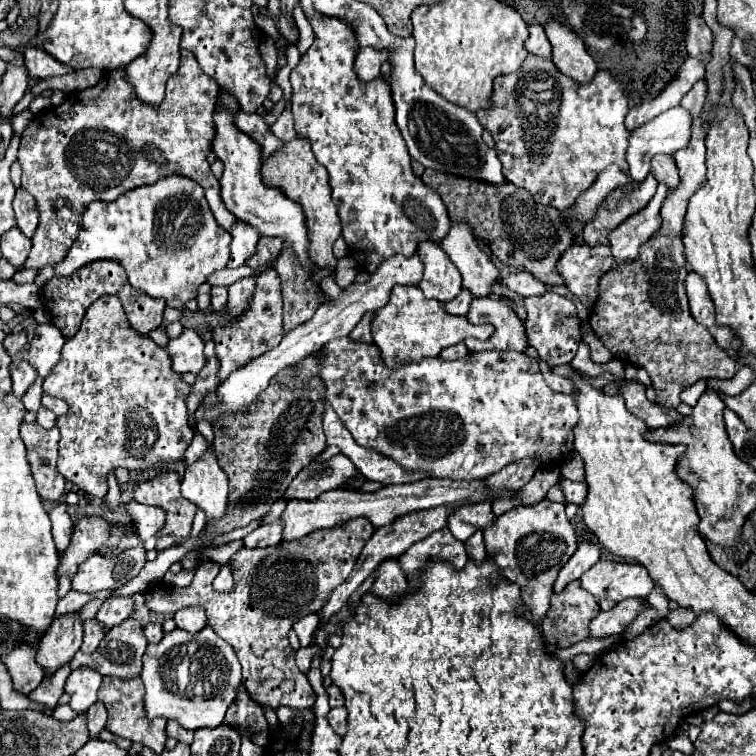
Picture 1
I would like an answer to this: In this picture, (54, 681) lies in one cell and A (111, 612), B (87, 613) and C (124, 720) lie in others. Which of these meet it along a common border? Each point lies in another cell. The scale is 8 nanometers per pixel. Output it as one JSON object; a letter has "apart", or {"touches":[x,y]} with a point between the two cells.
{"A":"apart","B":"apart","C":"apart"}

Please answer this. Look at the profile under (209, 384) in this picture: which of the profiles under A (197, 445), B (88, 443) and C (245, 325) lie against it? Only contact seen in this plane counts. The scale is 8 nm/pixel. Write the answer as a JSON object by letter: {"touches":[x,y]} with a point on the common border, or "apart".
{"A":"apart","B":{"touches":[186,400]},"C":{"touches":[217,360]}}

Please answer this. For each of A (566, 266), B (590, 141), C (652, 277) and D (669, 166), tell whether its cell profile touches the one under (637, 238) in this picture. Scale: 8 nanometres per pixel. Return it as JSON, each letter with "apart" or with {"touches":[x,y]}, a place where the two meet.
{"A":{"touches":[611,255]},"B":"apart","C":{"touches":[650,236]},"D":{"touches":[664,185]}}

